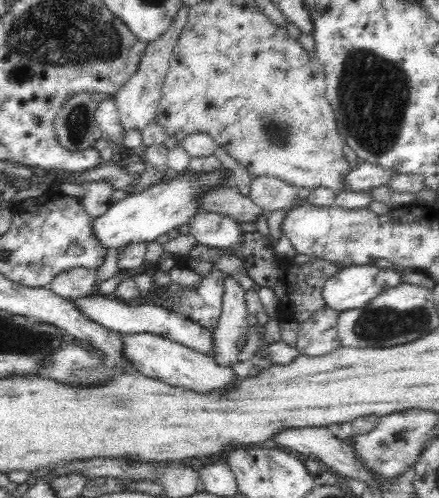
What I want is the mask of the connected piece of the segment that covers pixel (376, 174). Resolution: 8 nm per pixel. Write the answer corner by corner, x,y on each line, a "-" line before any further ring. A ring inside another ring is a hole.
362,161
358,168
349,170
348,174
341,179
339,191
368,193
377,186
387,185
393,176
396,176
395,172
384,170
378,164

